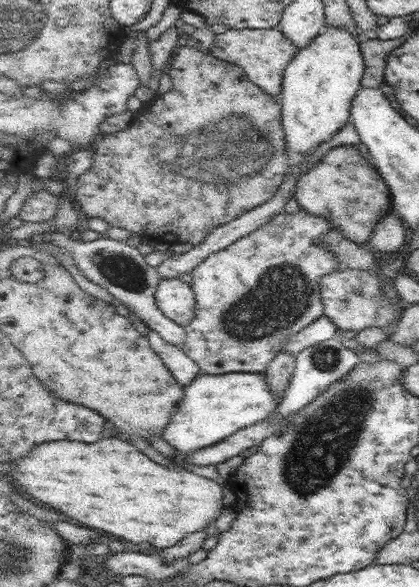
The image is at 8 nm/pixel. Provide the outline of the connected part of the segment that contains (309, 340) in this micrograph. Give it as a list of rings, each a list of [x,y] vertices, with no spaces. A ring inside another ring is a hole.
[[[327,314],[323,315],[317,322],[312,323],[306,330],[298,333],[291,341],[288,341],[283,349],[285,352],[299,355],[302,351],[310,347],[328,342],[330,339],[338,337],[338,323]]]

